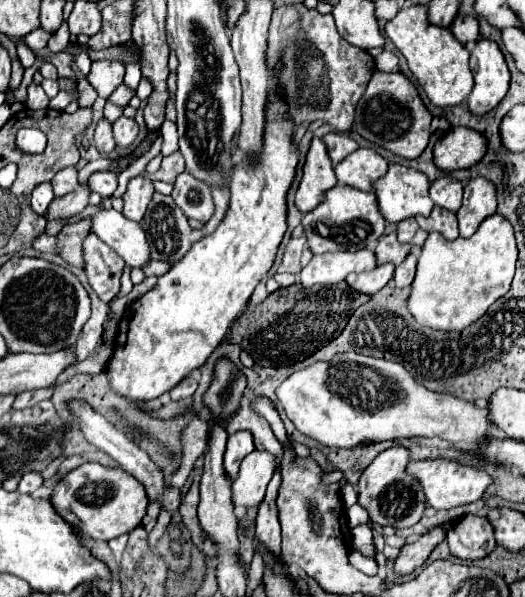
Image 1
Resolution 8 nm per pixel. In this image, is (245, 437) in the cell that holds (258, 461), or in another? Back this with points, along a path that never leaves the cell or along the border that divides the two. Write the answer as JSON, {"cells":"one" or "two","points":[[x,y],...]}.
{"cells":"two","points":[[232,479],[235,479],[237,477],[243,458],[246,458],[249,454],[251,454],[251,452],[254,452],[256,449]]}

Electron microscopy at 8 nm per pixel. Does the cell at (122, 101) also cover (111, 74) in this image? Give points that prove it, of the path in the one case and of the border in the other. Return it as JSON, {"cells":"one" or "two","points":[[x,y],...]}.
{"cells":"two","points":[[106,99],[121,84],[124,83]]}

